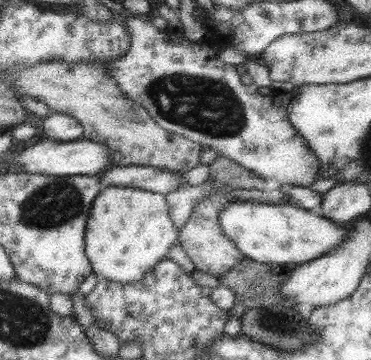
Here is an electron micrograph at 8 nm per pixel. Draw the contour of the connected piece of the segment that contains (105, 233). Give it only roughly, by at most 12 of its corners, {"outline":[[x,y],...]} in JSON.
{"outline":[[107,187],[87,216],[99,279],[131,284],[179,229],[163,194]]}

